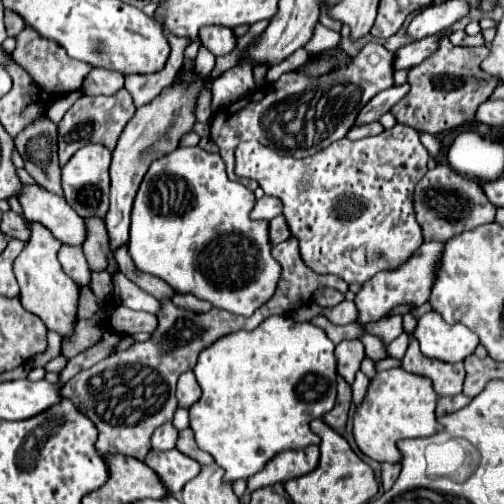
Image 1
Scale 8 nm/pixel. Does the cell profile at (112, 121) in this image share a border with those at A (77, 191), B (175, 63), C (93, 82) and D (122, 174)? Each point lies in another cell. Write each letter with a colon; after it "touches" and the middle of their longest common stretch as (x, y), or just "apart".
A: touches (83, 146)
B: touches (131, 96)
C: touches (102, 95)
D: touches (123, 128)

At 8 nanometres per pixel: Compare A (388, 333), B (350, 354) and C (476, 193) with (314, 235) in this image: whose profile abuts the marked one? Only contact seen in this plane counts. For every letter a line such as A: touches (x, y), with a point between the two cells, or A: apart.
A: apart
B: apart
C: touches (414, 207)

